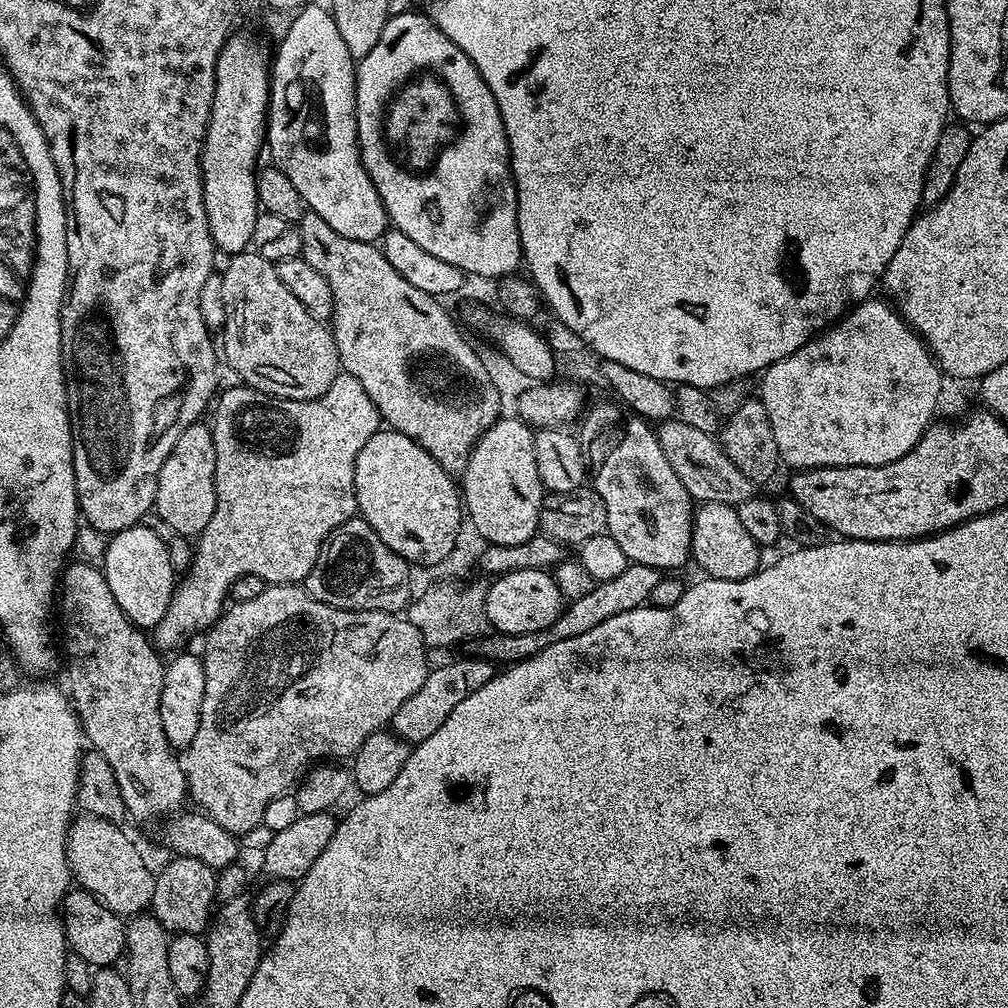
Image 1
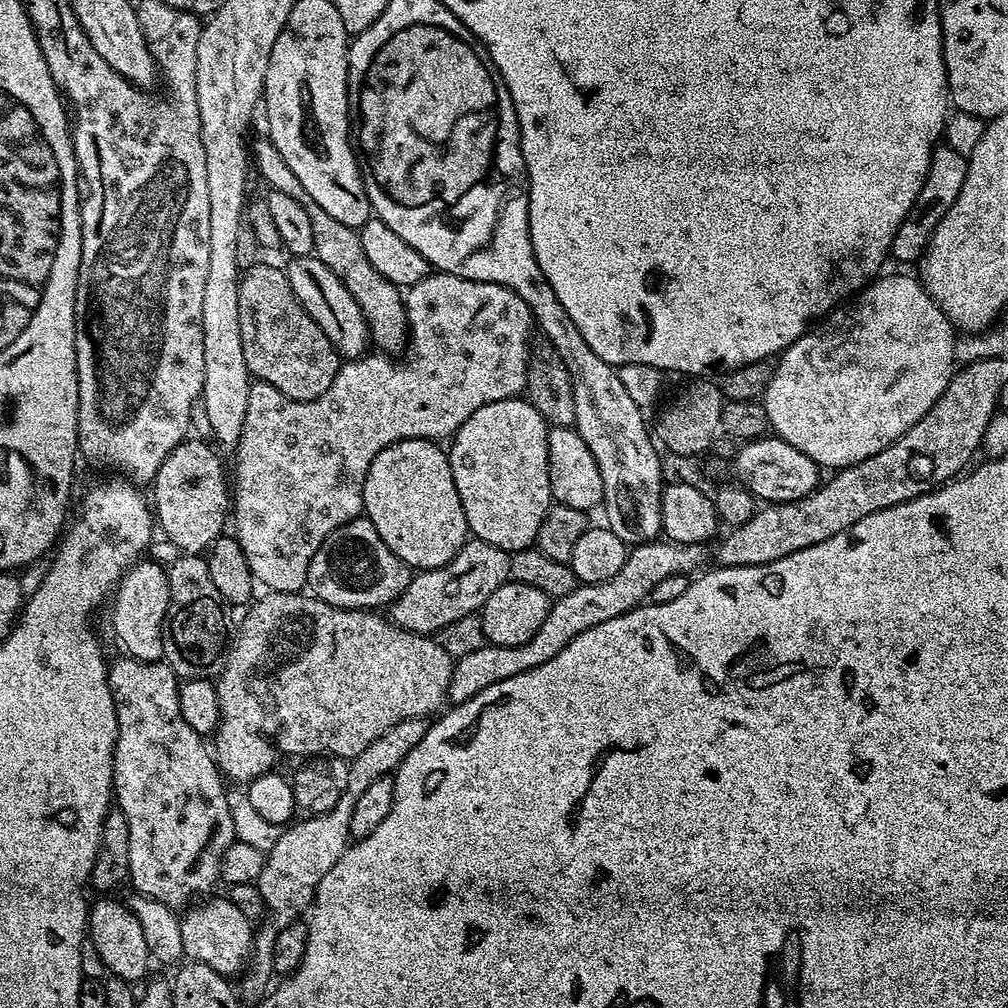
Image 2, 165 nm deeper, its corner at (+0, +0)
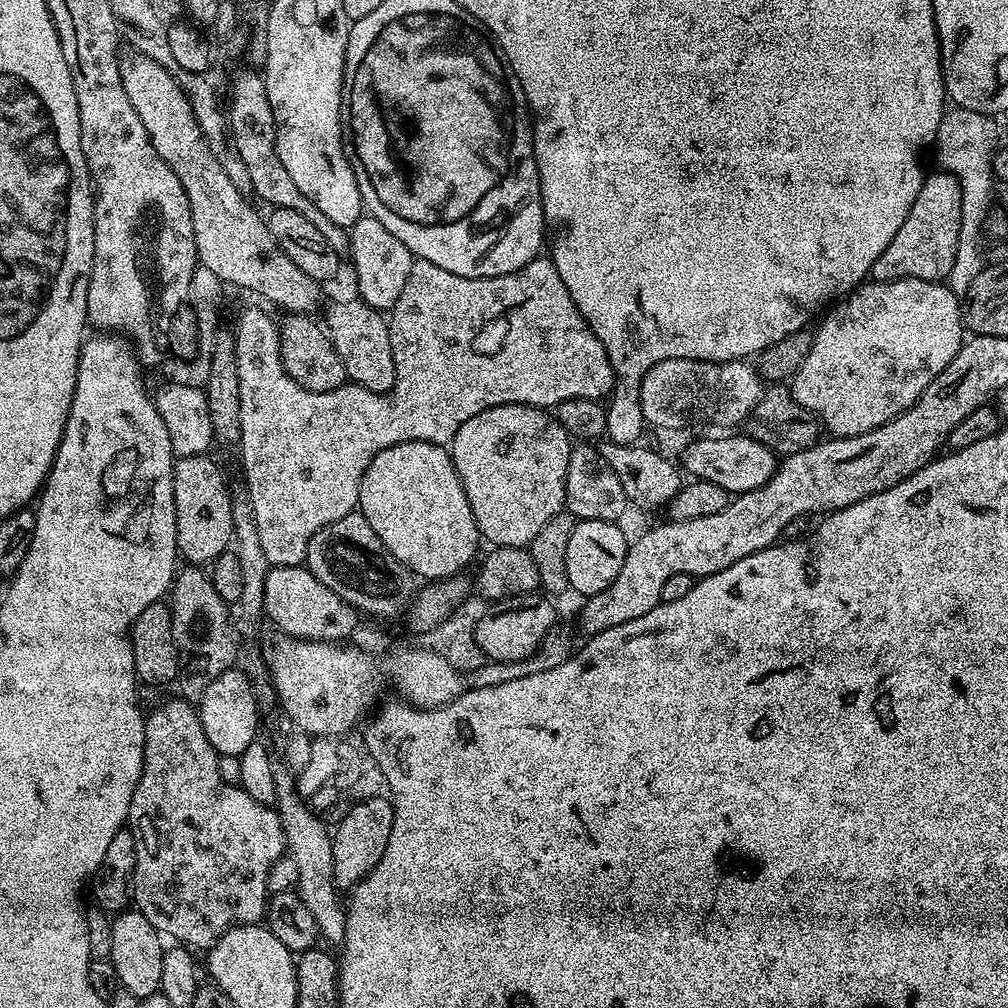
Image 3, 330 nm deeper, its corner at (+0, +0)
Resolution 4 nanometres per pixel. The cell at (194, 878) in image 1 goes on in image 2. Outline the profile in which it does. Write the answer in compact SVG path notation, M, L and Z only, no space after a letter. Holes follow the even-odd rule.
M204 898L193 903L180 916L184 956L189 961L210 966L210 970L214 970L219 976L232 978L235 972L236 976L245 971L246 961L252 953L254 924L234 906L229 898L208 899L212 898Z

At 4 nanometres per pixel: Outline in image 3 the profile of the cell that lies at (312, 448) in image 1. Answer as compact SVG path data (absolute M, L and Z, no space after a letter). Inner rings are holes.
M548 258L531 260L517 272L495 276L489 280L462 278L458 274L450 274L450 270L442 270L442 266L434 266L434 262L413 259L410 278L406 278L406 286L402 286L402 294L398 294L398 302L391 308L387 322L396 367L396 384L388 392L371 392L351 382L344 383L333 392L306 390L298 386L298 382L294 382L294 378L290 378L290 374L286 374L282 366L279 329L275 319L272 321L260 308L248 308L234 324L241 400L241 438L238 451L244 459L244 480L248 483L246 491L248 499L252 502L254 518L258 522L258 542L262 542L262 550L266 553L269 565L277 568L303 565L308 559L310 538L314 538L318 530L330 526L330 522L338 522L338 518L357 511L362 478L370 462L374 462L374 458L382 450L411 440L425 440L431 444L448 446L451 445L458 426L462 426L462 422L470 422L470 418L474 418L474 414L482 414L482 410L490 410L503 404L529 404L532 408L552 410L557 404L567 400L600 400L611 393L612 385L616 383L616 375L612 373L610 358L606 358L602 342L598 342L594 330L590 330L590 326L582 318L578 306L574 306L574 298L570 298L566 282L562 282L558 270Z

